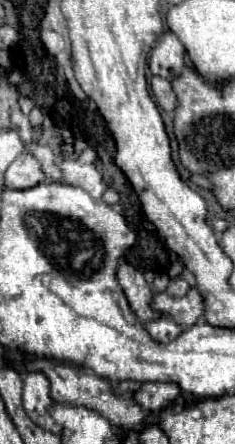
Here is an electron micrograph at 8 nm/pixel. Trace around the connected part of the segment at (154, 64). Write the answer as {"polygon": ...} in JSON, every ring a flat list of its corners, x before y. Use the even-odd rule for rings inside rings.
{"polygon":[[165,32,149,58,149,70,153,76,167,80,177,78,185,64,185,48,173,32]]}

